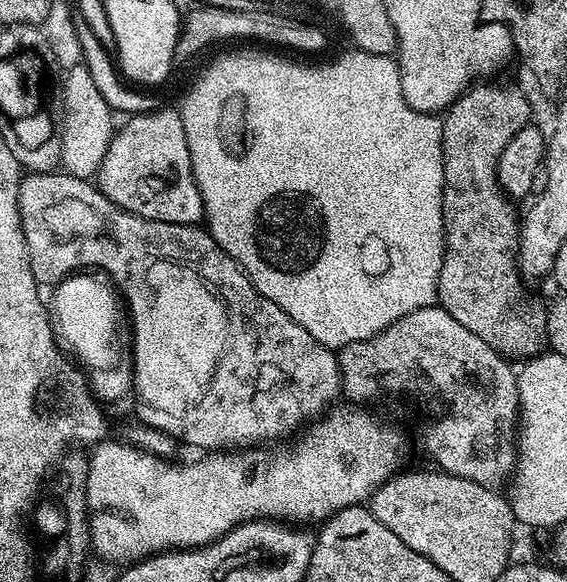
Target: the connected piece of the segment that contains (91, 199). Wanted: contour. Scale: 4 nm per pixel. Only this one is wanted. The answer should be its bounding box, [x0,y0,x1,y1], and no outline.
[19,173,343,453]

